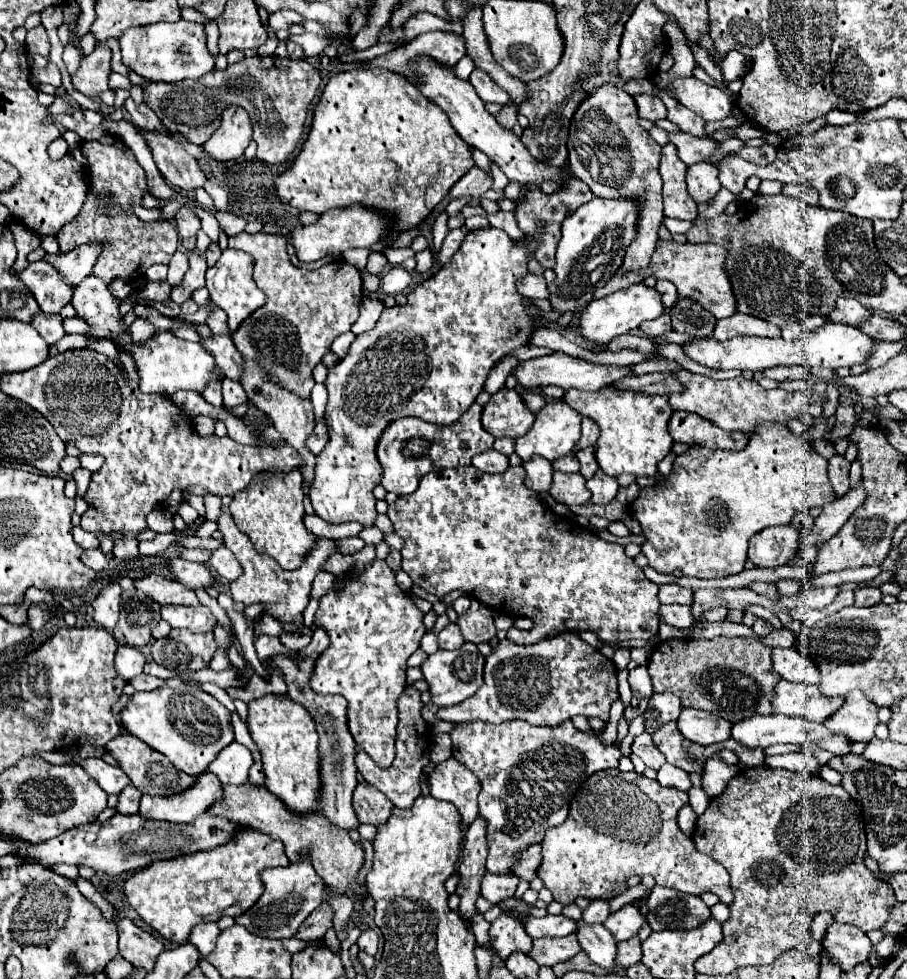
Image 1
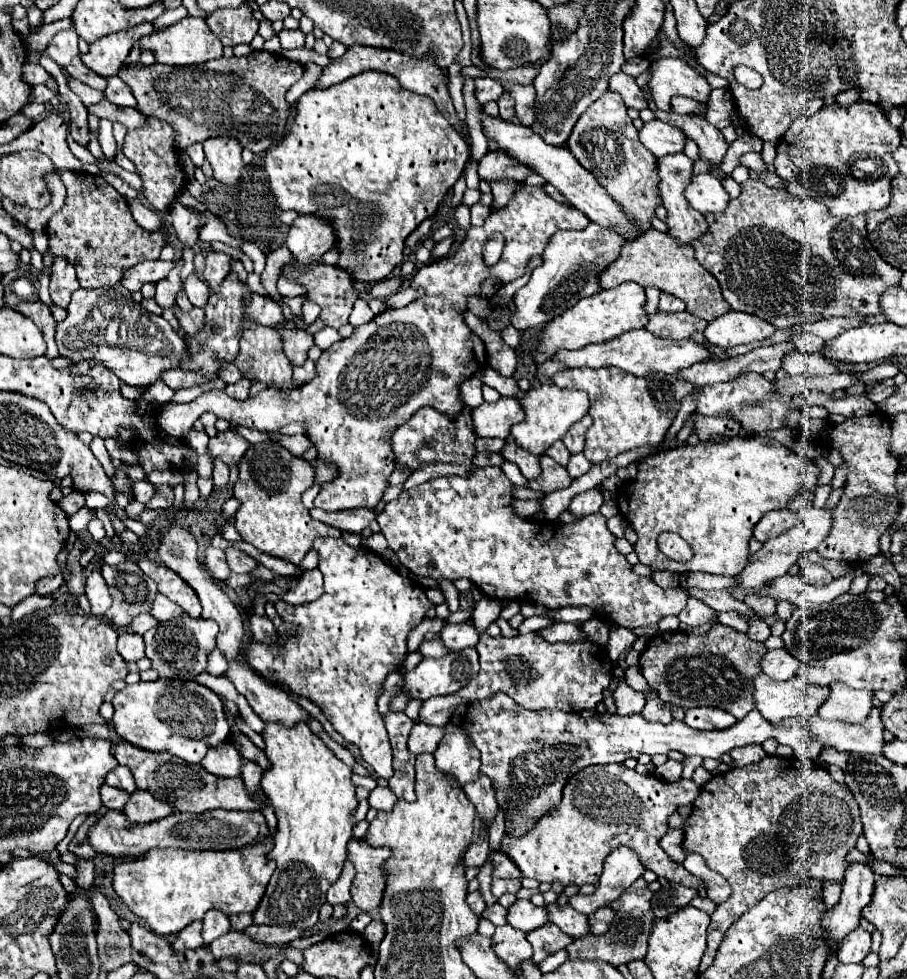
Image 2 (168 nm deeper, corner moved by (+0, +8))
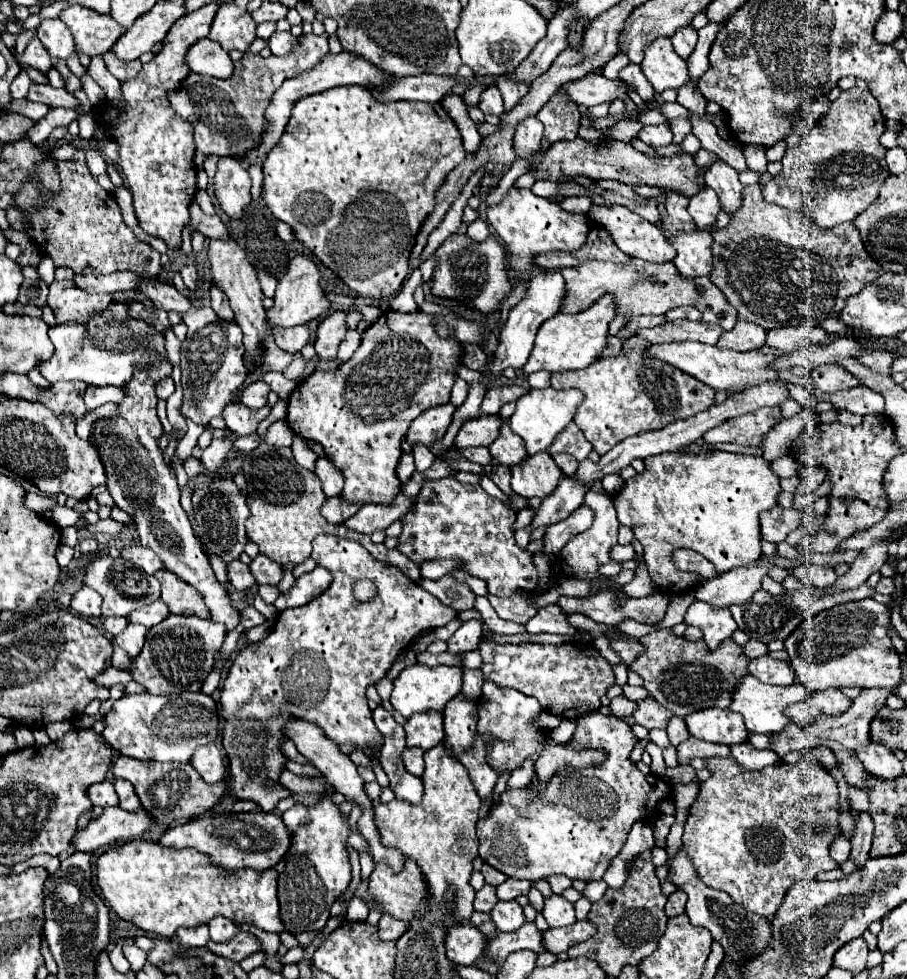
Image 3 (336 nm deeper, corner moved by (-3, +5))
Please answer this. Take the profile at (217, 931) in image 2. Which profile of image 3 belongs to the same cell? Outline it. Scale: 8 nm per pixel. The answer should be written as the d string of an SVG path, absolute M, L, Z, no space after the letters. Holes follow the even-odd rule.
M214 917L214 919L210 919L208 927L210 927L210 939L218 941L218 943L230 941L230 937L234 937L240 931L238 923L234 923L234 921L226 919L226 917Z

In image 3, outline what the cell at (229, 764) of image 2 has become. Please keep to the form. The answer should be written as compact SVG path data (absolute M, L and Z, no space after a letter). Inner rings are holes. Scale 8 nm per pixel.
M214 743L196 749L196 753L194 753L190 763L200 773L200 777L204 781L208 781L208 783L218 783L218 781L224 781L224 777L226 777L224 755Z

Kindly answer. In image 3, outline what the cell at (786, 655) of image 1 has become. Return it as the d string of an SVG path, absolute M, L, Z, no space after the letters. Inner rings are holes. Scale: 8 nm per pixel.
M770 655L752 659L748 669L750 669L750 675L754 675L756 679L760 679L766 685L792 685L796 679L788 661L772 659Z

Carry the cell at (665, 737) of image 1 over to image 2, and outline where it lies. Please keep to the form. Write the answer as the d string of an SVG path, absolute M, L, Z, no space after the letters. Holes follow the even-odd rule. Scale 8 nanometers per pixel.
M647 698L647 704L641 712L641 716L645 720L651 720L651 722L661 722L661 724L667 724L671 722L671 706L667 706L667 702L659 702L659 698Z

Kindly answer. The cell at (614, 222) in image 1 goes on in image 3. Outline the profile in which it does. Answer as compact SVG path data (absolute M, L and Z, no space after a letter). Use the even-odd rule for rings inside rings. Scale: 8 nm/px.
M552 269L552 271L540 271L528 281L526 295L516 303L516 307L510 309L508 321L500 331L500 343L494 351L494 359L490 361L488 373L500 375L506 367L524 367L528 361L528 355L532 351L532 339L538 331L538 327L554 317L562 309L562 297L564 297L564 277L562 269Z

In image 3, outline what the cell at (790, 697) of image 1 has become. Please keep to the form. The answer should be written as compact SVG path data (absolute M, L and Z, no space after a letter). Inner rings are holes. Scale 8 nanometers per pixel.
M746 675L746 677L742 677L742 681L740 681L740 685L734 693L730 709L744 717L744 723L746 723L750 733L772 735L772 733L780 733L790 723L790 719L784 713L786 707L792 705L792 703L798 703L798 701L804 701L806 697L808 697L808 691L804 689L802 683L794 683L794 685L788 685L788 687L772 687L772 685L758 681L752 675Z

